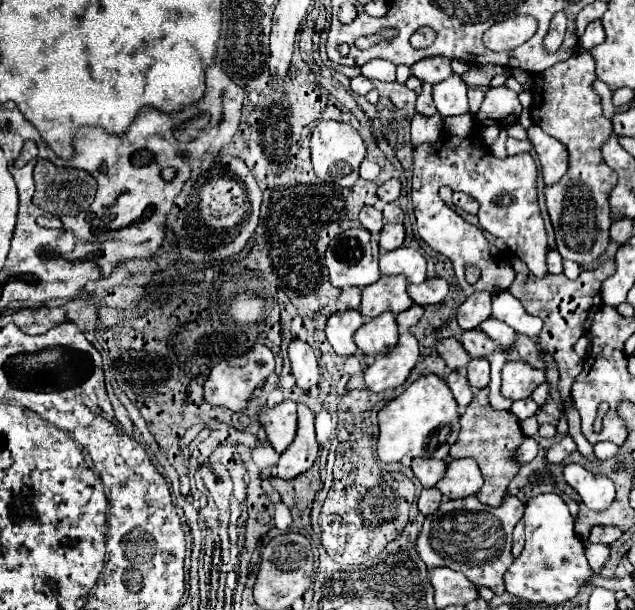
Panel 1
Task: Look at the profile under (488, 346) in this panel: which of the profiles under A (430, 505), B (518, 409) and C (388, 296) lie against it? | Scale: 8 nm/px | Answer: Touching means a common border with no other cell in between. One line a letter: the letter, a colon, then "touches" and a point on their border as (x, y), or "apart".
A: apart
B: apart
C: apart

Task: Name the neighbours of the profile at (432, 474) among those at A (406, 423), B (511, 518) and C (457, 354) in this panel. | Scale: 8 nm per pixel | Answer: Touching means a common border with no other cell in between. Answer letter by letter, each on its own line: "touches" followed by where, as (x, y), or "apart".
A: touches (429, 457)
B: apart
C: apart

